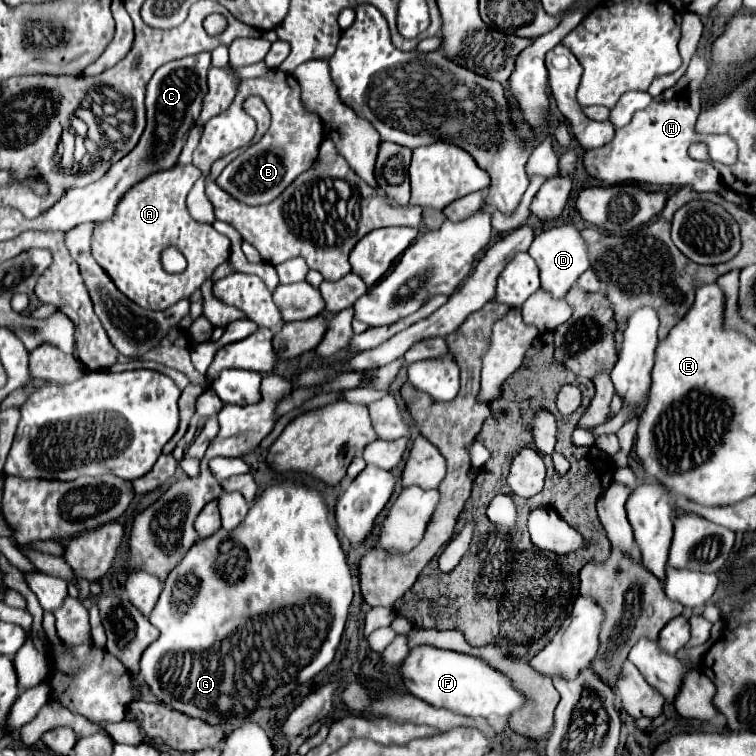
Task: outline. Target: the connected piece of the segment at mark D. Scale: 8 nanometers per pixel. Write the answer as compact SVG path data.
M563 223L563 225L553 225L545 231L541 231L531 247L529 247L529 255L537 261L539 271L541 271L541 287L547 289L553 297L563 297L579 279L581 273L585 273L589 269L589 249L585 239L581 237L581 231L571 225L571 223Z

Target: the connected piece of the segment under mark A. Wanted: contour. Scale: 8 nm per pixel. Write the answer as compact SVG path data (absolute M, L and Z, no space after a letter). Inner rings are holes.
M175 165L173 169L154 173L140 181L123 197L113 223L99 223L91 239L95 261L109 273L117 289L142 308L161 311L175 301L189 297L215 271L217 265L229 259L229 239L217 233L211 225L195 221L185 205L187 193L199 179L201 171L195 165ZM175 245L187 257L187 269L169 275L161 269L159 255L163 247Z

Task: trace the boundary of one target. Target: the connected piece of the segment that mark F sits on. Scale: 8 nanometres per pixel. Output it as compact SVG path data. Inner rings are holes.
M429 645L415 647L403 661L401 675L407 691L411 691L415 697L431 703L433 707L443 707L475 719L483 717L489 721L507 721L513 711L527 703L525 693L519 691L505 673L467 653L443 651Z

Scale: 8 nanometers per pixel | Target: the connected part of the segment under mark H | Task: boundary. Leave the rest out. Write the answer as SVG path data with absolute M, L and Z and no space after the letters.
M697 53L691 57L691 63L685 75L659 97L655 97L647 109L637 111L627 127L617 129L611 143L599 149L591 149L585 153L583 165L587 173L595 179L601 179L605 185L613 185L619 181L639 181L653 183L659 187L691 187L695 191L721 191L723 183L717 169L709 161L697 161L689 155L689 145L707 143L709 157L723 159L723 163L731 165L737 159L737 145L727 135L697 135L695 121L701 111L701 95L699 83L707 73L707 59Z

